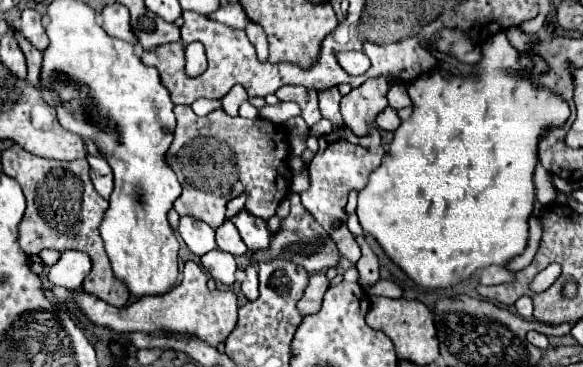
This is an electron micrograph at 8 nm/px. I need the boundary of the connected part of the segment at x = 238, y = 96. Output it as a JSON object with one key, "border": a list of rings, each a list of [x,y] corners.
{"border":[[[238,86],[238,88],[232,88],[232,90],[222,98],[222,106],[224,106],[224,110],[226,110],[230,116],[238,116],[238,108],[240,108],[240,104],[246,102],[246,100],[248,100],[246,90],[244,90],[242,86]]]}

